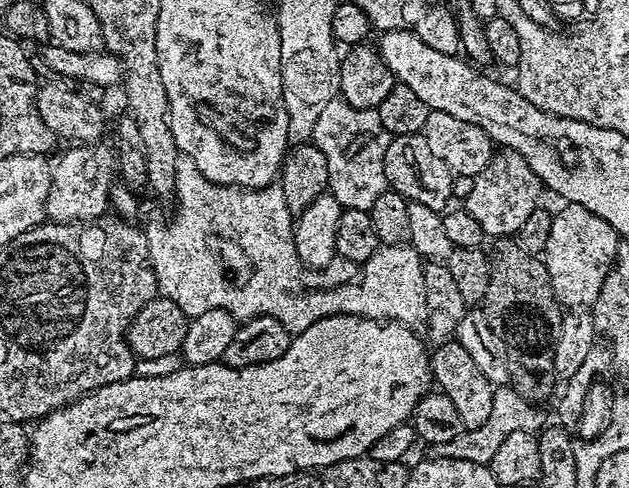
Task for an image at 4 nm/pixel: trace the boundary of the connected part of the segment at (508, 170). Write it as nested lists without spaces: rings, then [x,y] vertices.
[[[503,148],[492,153],[489,164],[473,180],[473,189],[465,200],[465,208],[469,216],[481,224],[484,235],[491,237],[492,234],[492,239],[503,240],[518,235],[529,212],[540,205],[539,190],[541,183],[533,168],[529,168],[517,151]]]

